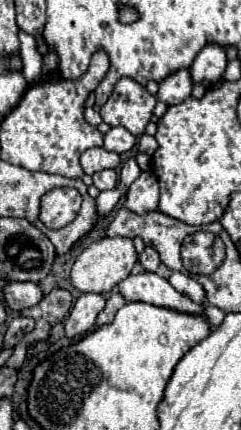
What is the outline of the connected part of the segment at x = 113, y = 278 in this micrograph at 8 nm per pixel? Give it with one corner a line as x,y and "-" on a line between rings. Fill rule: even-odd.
103,237
91,243
73,263
71,283
81,293
105,293
111,291
119,281
129,277
133,265
137,261
137,253
133,241
127,237

